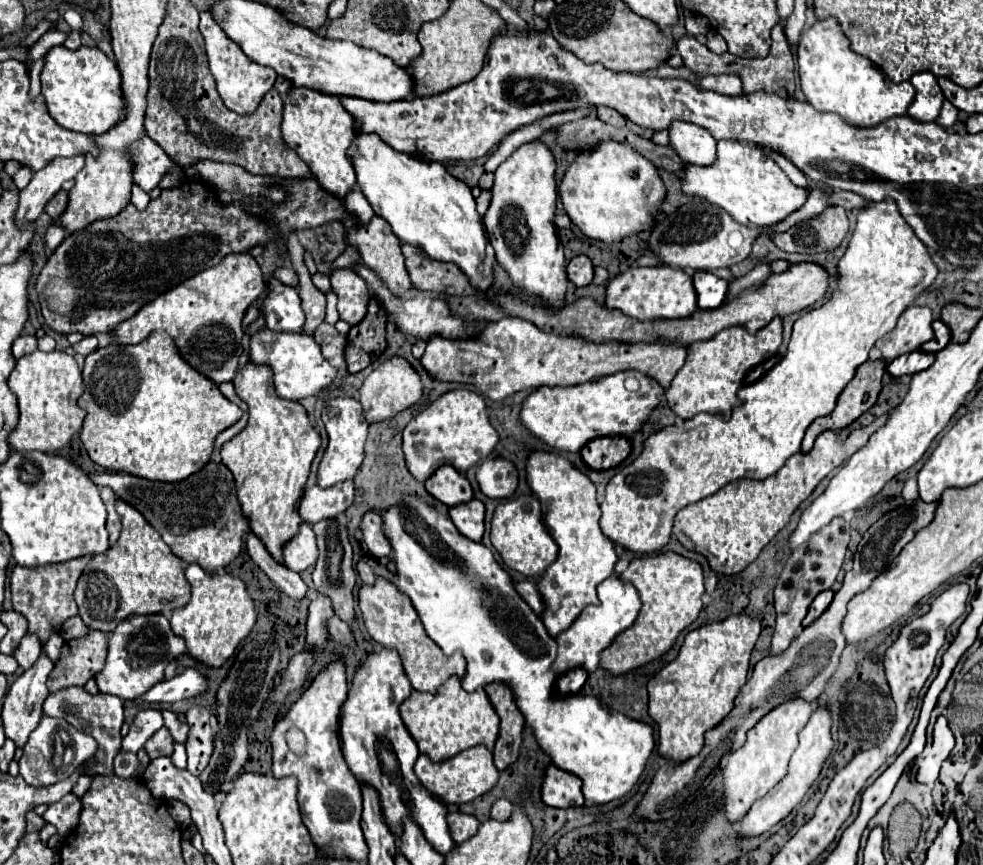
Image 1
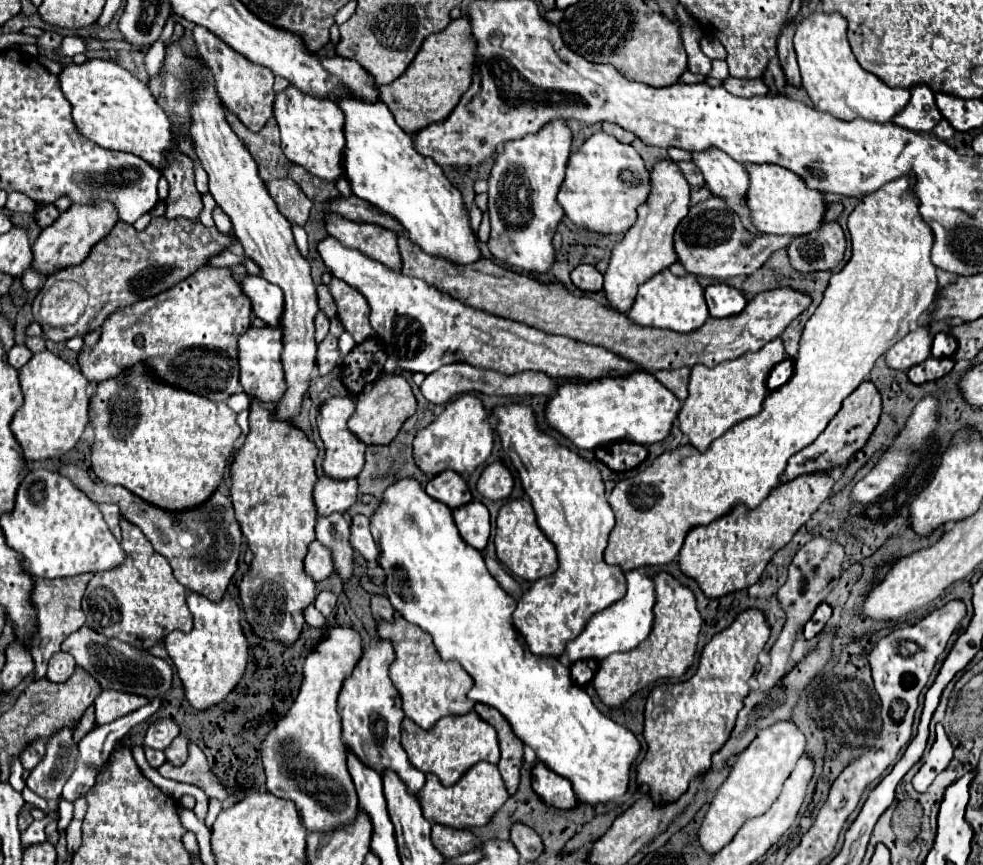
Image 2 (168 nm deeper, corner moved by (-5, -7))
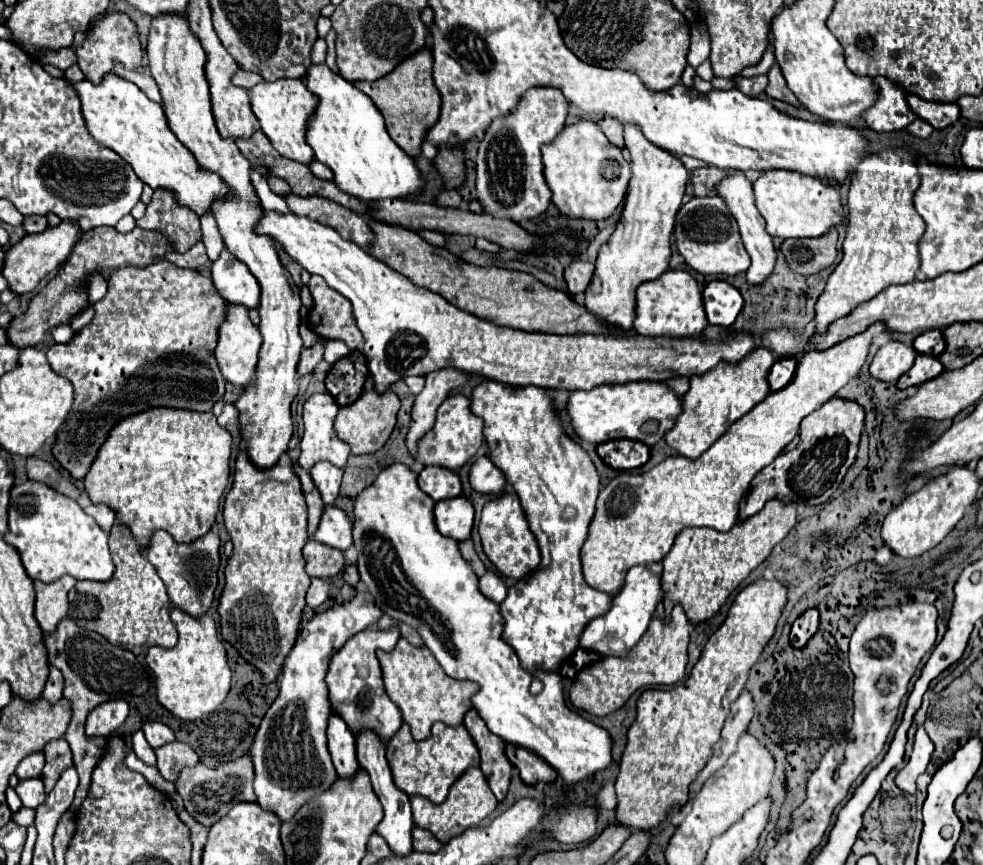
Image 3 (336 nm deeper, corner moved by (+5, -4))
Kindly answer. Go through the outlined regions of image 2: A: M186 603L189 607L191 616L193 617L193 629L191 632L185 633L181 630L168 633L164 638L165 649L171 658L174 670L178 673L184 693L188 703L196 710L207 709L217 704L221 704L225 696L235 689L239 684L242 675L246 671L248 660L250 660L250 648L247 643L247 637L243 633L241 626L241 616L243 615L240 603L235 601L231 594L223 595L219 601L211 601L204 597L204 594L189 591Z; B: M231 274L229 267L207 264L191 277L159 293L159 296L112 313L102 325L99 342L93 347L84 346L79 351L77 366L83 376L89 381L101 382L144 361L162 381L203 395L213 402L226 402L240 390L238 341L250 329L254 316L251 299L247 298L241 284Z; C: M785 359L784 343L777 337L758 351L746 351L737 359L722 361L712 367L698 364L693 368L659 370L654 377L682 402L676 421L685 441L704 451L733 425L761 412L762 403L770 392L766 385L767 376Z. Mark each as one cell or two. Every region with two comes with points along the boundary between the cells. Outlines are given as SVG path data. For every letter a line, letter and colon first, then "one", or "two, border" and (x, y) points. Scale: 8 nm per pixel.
A: one
B: one
C: two, border (690, 368), (687, 396), (683, 402)

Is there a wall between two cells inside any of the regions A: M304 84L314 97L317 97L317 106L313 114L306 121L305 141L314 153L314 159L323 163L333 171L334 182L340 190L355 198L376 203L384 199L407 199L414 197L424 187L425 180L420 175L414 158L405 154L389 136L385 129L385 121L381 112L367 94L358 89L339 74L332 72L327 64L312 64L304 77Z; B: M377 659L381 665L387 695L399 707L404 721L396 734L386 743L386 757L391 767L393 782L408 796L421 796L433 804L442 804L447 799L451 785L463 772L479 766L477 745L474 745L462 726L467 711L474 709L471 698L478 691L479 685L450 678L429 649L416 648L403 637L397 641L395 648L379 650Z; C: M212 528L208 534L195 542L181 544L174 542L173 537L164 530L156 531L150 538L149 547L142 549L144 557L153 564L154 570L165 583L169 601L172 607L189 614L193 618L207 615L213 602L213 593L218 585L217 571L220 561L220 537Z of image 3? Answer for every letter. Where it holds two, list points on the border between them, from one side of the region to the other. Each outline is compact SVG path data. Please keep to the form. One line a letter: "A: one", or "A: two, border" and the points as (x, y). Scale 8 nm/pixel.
A: one
B: two, border (404, 723), (417, 741), (427, 737), (437, 721), (452, 726), (461, 725)
C: one

